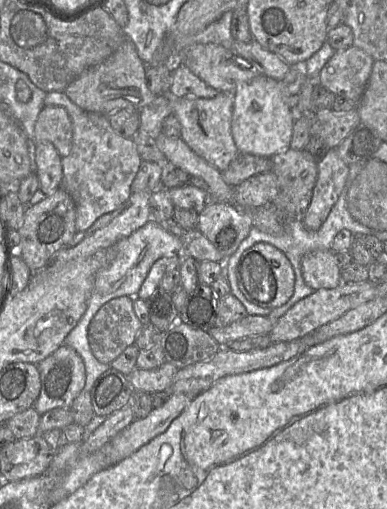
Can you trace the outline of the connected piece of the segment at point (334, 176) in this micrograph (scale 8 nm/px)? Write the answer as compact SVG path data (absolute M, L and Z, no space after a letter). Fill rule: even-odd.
M335 148L317 162L317 179L309 206L303 216L303 225L317 231L326 220L345 186L349 166L338 156Z

